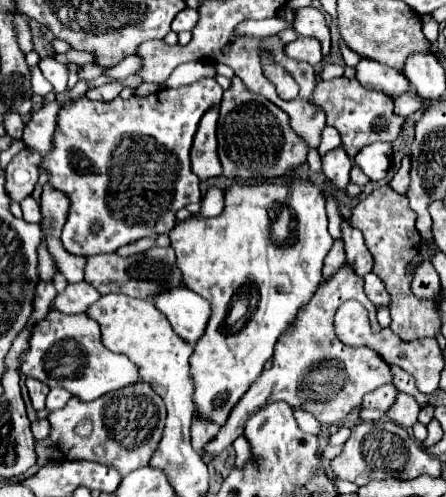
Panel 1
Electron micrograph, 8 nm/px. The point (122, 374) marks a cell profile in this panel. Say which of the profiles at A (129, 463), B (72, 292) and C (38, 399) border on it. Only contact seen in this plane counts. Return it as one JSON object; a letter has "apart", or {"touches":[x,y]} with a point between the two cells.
{"A":{"touches":[104,393]},"B":{"touches":[67,312]},"C":{"touches":[40,381]}}

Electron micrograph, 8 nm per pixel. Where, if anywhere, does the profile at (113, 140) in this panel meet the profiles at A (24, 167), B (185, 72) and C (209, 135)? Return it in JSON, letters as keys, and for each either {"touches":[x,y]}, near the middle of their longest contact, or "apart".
{"A":{"touches":[39,162]},"B":{"touches":[189,83]},"C":{"touches":[192,143]}}

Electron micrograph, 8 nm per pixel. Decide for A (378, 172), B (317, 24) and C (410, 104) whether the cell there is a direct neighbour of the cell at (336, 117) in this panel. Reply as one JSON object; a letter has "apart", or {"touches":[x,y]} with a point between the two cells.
{"A":{"touches":[369,144]},"B":"apart","C":{"touches":[394,110]}}

